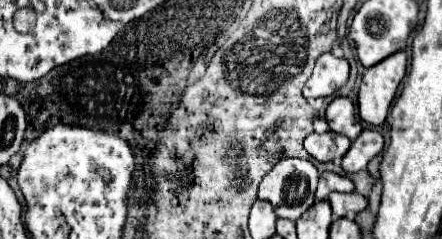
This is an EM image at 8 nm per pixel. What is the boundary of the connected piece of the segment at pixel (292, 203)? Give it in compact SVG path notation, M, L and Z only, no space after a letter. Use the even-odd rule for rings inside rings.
M284 158L262 178L258 198L268 200L274 206L276 216L288 218L288 220L298 220L300 214L314 204L316 184L318 184L318 170L310 160Z

